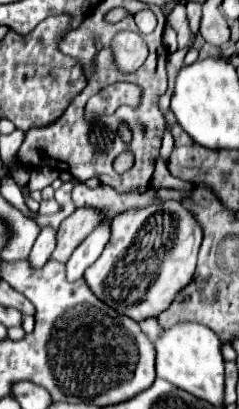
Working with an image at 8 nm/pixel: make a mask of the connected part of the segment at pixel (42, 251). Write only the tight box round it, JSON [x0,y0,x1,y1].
[28,227,56,267]

